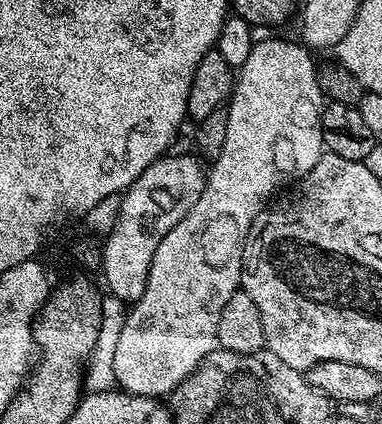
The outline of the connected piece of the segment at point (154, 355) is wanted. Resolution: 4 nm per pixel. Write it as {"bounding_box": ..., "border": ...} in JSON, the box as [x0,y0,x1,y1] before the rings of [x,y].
{"bounding_box":[114,37,326,398],"border":[[[272,37],[269,41],[257,40],[253,44],[250,56],[246,58],[246,63],[242,63],[235,74],[232,95],[226,102],[228,111],[226,143],[222,143],[222,151],[211,162],[212,169],[210,165],[207,170],[205,190],[202,191],[201,198],[194,203],[189,213],[178,223],[178,227],[174,227],[174,231],[170,231],[170,235],[166,235],[166,239],[162,239],[162,243],[158,243],[158,251],[154,251],[150,275],[146,279],[146,291],[127,310],[124,318],[122,335],[118,335],[118,347],[114,350],[114,375],[117,386],[123,392],[143,397],[163,398],[179,387],[200,366],[202,359],[206,359],[206,355],[210,355],[212,350],[217,348],[218,319],[222,315],[222,307],[226,307],[226,303],[230,303],[230,295],[234,295],[241,288],[240,272],[244,270],[244,244],[254,219],[281,192],[280,185],[288,187],[305,177],[314,167],[314,163],[318,163],[318,159],[326,152],[322,139],[322,119],[320,118],[325,104],[326,98],[320,92],[318,65],[312,62],[312,57],[308,54],[306,46],[299,45],[296,41],[283,41],[280,37]]]}

